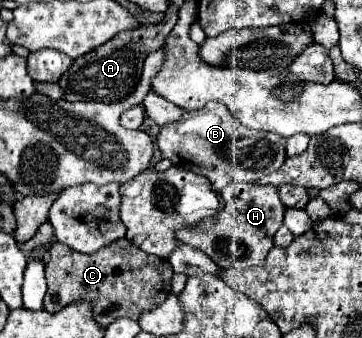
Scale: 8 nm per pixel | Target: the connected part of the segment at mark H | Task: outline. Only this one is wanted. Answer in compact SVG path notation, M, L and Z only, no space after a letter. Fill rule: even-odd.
M230 183L222 191L224 209L216 215L214 225L210 229L188 227L178 233L178 239L186 245L206 253L220 269L246 269L246 267L260 267L264 265L266 255L272 249L274 233L282 227L284 221L284 203L278 197L276 189L252 185L252 183Z

